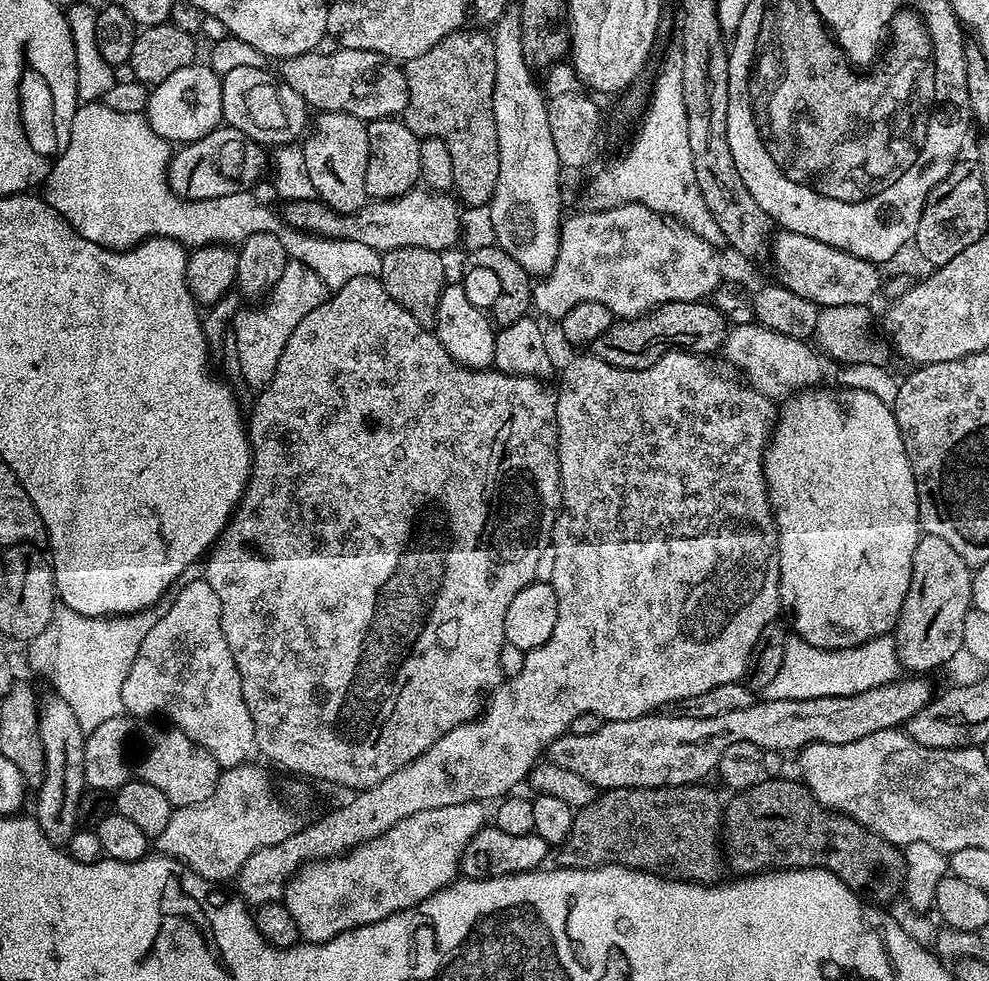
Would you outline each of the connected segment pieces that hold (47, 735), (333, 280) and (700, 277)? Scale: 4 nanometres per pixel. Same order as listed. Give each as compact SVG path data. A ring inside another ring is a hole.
M48 694L39 701L40 737L44 751L44 777L35 789L36 812L34 819L50 843L66 846L80 824L80 800L86 791L84 783L84 728L74 718L74 710L66 706L61 696Z
M103 102L81 103L76 109L76 113L72 119L72 125L70 126L70 142L66 146L66 150L60 152L60 157L54 162L50 174L44 179L42 185L42 198L74 231L78 234L82 234L82 238L90 238L90 242L94 242L103 248L127 250L129 248L135 248L136 245L141 244L143 240L150 240L154 236L161 236L167 240L176 240L179 244L183 244L185 249L188 250L202 248L207 244L227 244L229 246L236 246L244 241L250 234L274 232L278 238L282 238L282 242L286 246L289 257L298 262L305 263L310 270L314 270L315 274L318 274L318 278L325 283L325 286L329 290L335 290L342 286L346 286L346 282L352 281L353 278L362 278L363 276L379 277L381 253L374 251L370 246L362 246L362 242L354 242L353 240L331 240L325 236L314 236L311 232L302 232L299 228L292 228L277 209L275 212L274 209L267 208L262 201L255 200L250 194L251 191L245 190L243 192L235 192L229 196L210 198L209 200L185 200L184 197L177 196L175 191L168 184L168 163L172 160L172 154L173 149L170 147L169 141L162 139L158 134L154 134L154 130L148 124L147 115L121 114L118 110L110 110L110 106L106 106Z
M641 204L587 211L576 212L561 223L557 260L548 274L532 285L532 303L541 317L549 316L552 322L559 322L578 302L602 302L613 317L631 318L670 302L703 301L721 284L717 249L680 221Z

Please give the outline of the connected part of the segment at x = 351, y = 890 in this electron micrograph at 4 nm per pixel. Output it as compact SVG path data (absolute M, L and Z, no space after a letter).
M471 800L470 802L462 802L458 806L438 806L434 810L422 810L418 814L410 814L410 818L402 818L402 822L398 822L393 828L386 830L386 834L382 834L378 838L374 838L370 842L352 849L351 852L344 853L343 856L335 856L332 860L314 860L305 864L288 881L287 886L284 887L282 897L282 903L286 906L286 910L290 910L290 915L294 917L294 922L298 922L298 930L301 937L309 944L321 944L338 934L342 934L346 930L354 930L358 926L366 926L370 922L384 920L390 914L406 910L410 906L430 898L430 894L442 890L447 884L451 884L453 880L457 879L460 872L460 859L470 842L470 838L474 838L474 834L478 834L478 830L485 827L484 808L485 805L483 803Z

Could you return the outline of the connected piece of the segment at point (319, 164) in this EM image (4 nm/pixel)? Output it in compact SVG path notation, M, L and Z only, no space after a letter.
M322 112L311 121L310 131L303 141L306 174L314 184L321 204L335 212L356 212L369 203L366 190L368 161L368 125L354 114Z

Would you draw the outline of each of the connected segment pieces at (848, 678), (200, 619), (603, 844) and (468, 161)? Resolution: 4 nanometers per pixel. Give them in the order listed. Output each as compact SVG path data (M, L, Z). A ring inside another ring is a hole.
M891 635L879 636L853 648L819 648L810 646L799 638L789 639L786 655L782 658L782 667L778 670L774 682L766 690L769 700L797 700L798 698L834 698L835 696L853 696L862 694L862 690L874 690L879 684L889 684L901 675L902 665L896 653L896 641Z
M203 578L187 581L183 586L176 597L171 597L172 605L157 615L146 638L142 638L134 666L130 666L126 682L122 682L122 706L133 718L165 716L169 725L181 728L198 746L210 750L221 769L237 768L251 757L248 755L253 755L256 739L250 710L246 710L246 698L242 698L238 666L234 666L234 654L230 654L230 646L226 646L226 634L222 634L222 602L218 602L218 594L214 594Z
M703 783L683 784L677 788L609 788L601 791L590 806L579 809L572 833L559 845L561 868L600 868L603 864L621 864L667 876L669 880L691 880L714 884L726 872L726 856L722 851L722 800Z
M457 30L426 54L403 65L408 87L406 123L418 137L442 138L454 158L455 195L467 207L489 205L498 183L498 133L494 120L494 42L484 32Z

